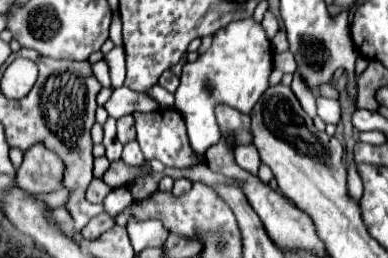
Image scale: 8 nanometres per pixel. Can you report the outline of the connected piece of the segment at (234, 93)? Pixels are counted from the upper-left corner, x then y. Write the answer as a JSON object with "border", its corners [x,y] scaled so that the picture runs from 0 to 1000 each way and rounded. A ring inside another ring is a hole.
{"border":[[[626,70],[585,93],[549,132],[544,186],[500,240],[472,256],[461,341],[451,357],[451,419],[472,442],[492,566],[523,597],[539,566],[559,558],[572,516],[559,481],[554,415],[564,395],[642,442],[668,372],[693,341],[693,287],[704,271],[698,163],[668,85]],[[528,326],[549,326],[549,357],[528,349]]]}

